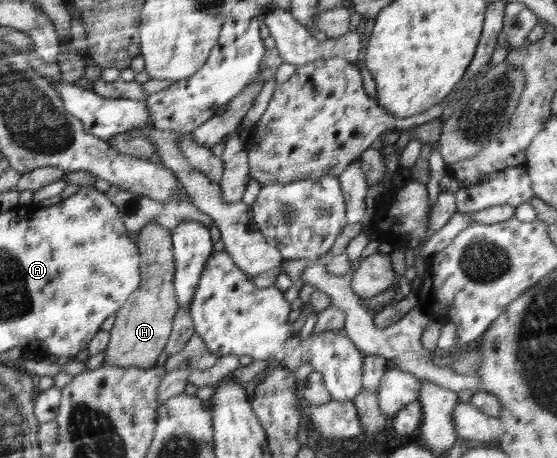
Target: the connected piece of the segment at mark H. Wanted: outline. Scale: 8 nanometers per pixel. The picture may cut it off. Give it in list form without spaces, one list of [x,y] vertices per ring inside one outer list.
[[[154,221],[146,223],[138,235],[140,254],[140,283],[128,301],[115,313],[115,322],[110,329],[110,337],[101,366],[138,367],[150,369],[156,366],[172,331],[174,316],[178,311],[176,291],[174,291],[175,263],[171,231]]]

